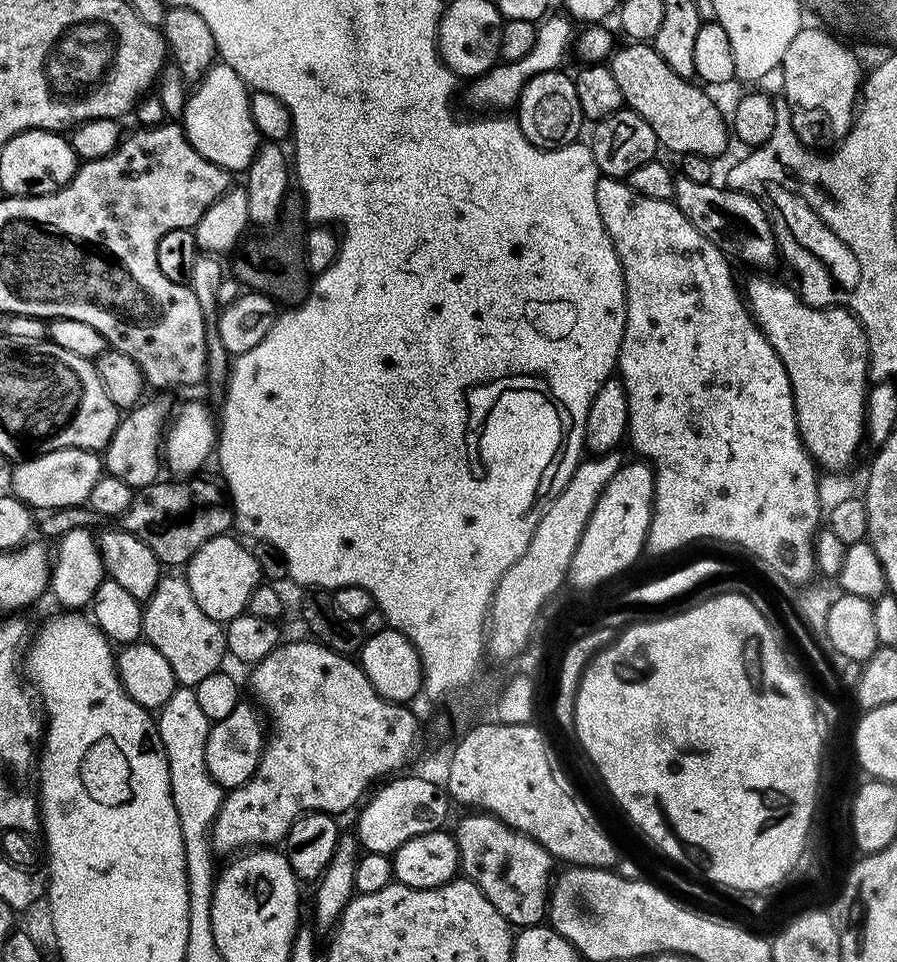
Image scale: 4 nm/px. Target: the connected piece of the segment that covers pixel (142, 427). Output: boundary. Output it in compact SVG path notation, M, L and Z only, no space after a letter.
M156 394L153 400L146 401L147 399L145 399L143 402L137 403L127 414L121 415L120 425L114 430L108 447L103 449L102 459L105 473L114 478L122 478L122 482L126 482L126 486L130 486L133 490L157 483L159 476L156 475L159 474L160 468L162 472L162 445L166 435L166 425L174 412L174 403L172 404L172 400L168 396L171 395Z

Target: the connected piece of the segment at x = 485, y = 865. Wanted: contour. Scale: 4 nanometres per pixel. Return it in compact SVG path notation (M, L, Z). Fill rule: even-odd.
M479 810L469 811L456 824L454 837L460 855L459 871L480 885L482 894L494 902L508 923L517 929L539 925L545 919L553 879L554 858L536 840L510 828L497 816Z

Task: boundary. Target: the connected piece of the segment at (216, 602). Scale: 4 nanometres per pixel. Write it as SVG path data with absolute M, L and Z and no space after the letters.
M232 534L215 536L210 542L203 544L190 558L186 565L186 579L190 586L190 594L194 594L194 602L202 606L202 610L210 618L227 622L245 615L248 611L250 594L262 582L260 564L256 556L248 548L243 548Z

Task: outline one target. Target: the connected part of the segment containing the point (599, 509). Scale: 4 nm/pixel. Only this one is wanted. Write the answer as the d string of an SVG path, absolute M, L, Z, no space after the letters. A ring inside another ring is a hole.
M636 462L640 464L621 463L619 470L610 478L606 490L598 498L590 518L586 522L586 530L582 530L582 538L578 542L578 550L574 550L572 565L568 567L568 577L577 582L593 582L614 578L627 573L628 568L643 553L648 538L648 527L652 525L652 510L656 498L656 473L651 464L647 462Z

